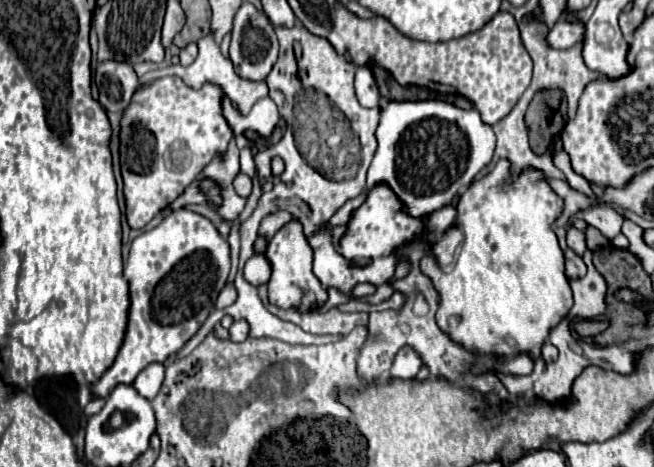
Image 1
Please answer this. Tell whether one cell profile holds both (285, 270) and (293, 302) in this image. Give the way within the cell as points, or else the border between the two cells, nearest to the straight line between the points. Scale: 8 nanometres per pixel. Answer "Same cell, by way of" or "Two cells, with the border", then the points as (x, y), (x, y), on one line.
Same cell, by way of (286, 291), (293, 298)

